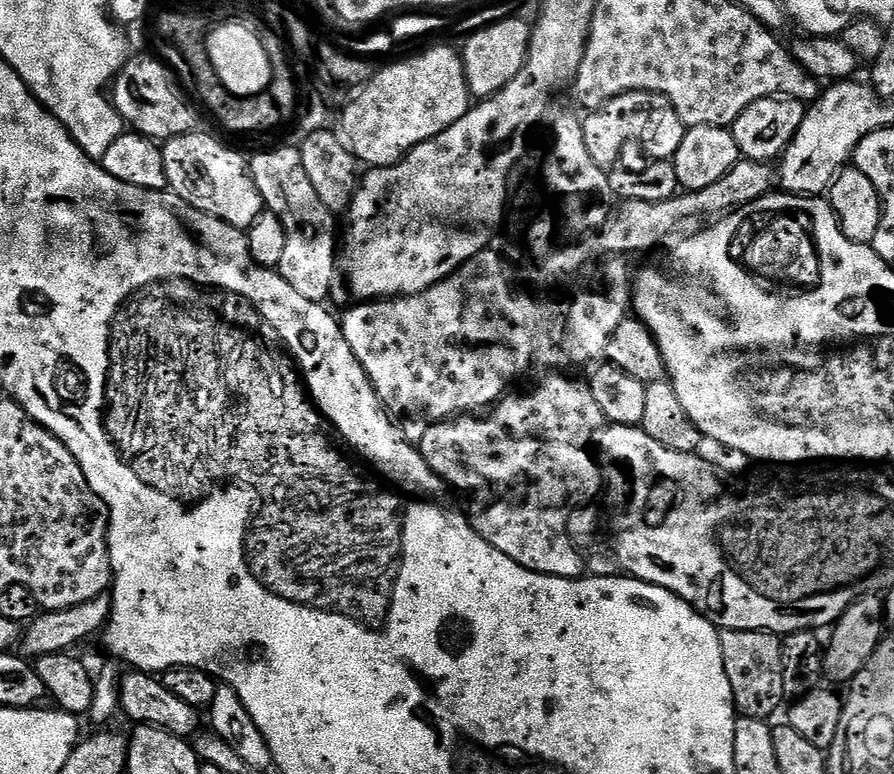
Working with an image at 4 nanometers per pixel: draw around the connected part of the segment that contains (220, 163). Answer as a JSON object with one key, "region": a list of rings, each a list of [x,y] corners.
{"region":[[[193,130],[181,136],[175,136],[173,140],[163,145],[168,188],[194,210],[218,218],[235,228],[246,230],[254,222],[254,218],[258,218],[258,214],[265,211],[264,200],[260,197],[260,191],[252,177],[249,161],[246,156],[244,160],[242,153],[227,148],[222,141],[215,140],[214,137],[200,131]]]}

